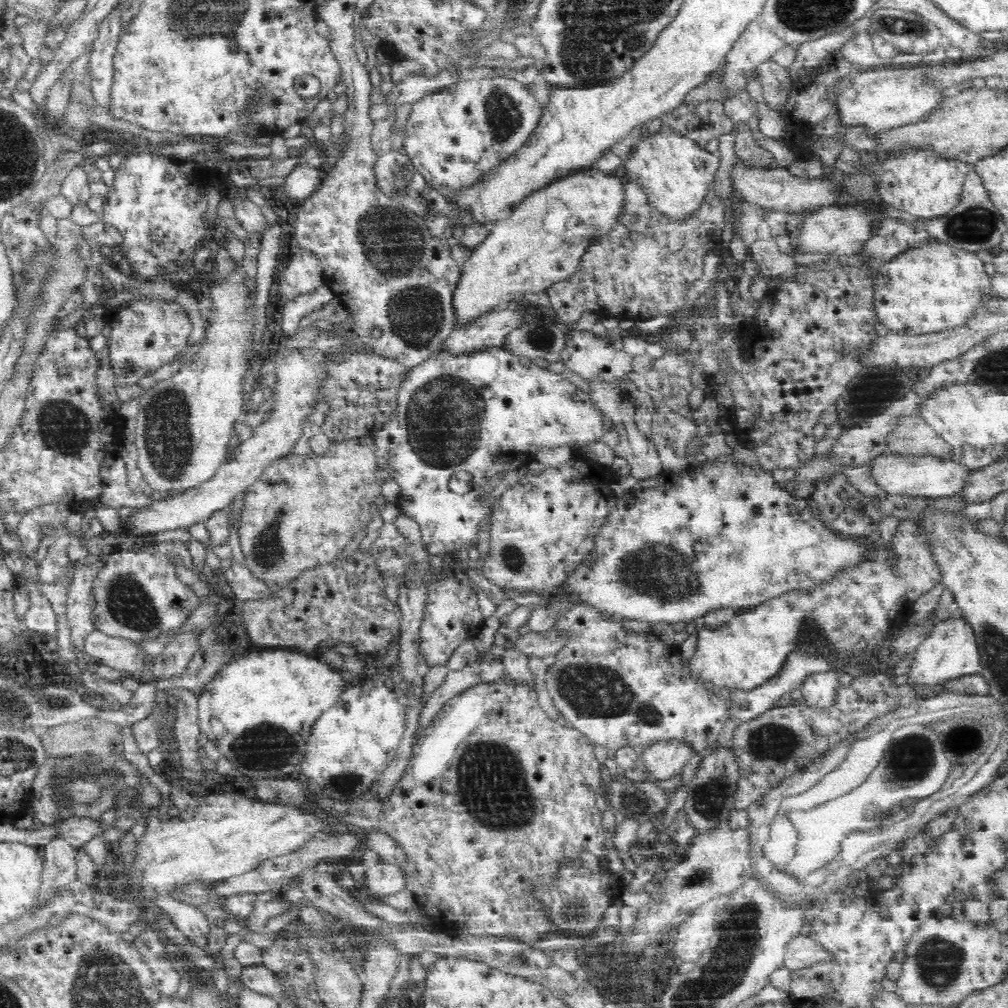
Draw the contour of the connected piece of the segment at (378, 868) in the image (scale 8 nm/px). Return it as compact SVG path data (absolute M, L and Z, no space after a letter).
M380 862L367 869L364 882L366 896L372 896L374 900L378 898L380 901L405 890L406 876L400 866Z

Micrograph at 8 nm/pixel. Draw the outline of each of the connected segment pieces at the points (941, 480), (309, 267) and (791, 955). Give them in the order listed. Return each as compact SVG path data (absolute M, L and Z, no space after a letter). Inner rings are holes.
M880 454L869 464L876 483L887 493L916 495L920 497L942 498L960 495L969 484L972 470L961 461L936 458L930 456L912 457L897 456L897 454Z
M303 248L291 256L286 270L276 276L276 281L278 294L289 301L302 294L312 294L325 284L319 260Z
M797 935L785 949L784 966L791 971L808 968L817 962L829 959L819 943L816 943L809 935Z

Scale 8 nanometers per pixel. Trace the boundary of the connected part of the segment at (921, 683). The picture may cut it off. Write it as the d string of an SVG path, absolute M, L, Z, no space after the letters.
M960 616L942 620L931 628L926 640L914 652L907 683L913 688L932 688L964 676L979 674L981 671L982 664L974 633Z

